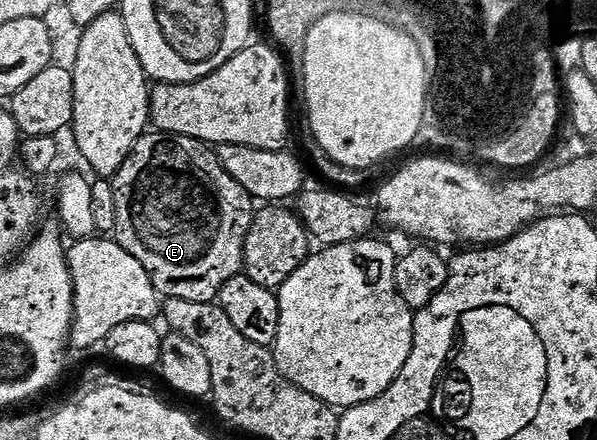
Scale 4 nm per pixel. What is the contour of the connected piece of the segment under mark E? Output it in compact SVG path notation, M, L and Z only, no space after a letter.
M145 133L139 138L137 145L133 145L125 165L121 165L121 169L113 177L113 182L115 196L117 197L117 221L115 222L113 238L125 250L133 253L133 257L137 257L137 261L141 261L141 265L145 265L145 273L149 273L149 277L153 281L153 285L158 289L160 296L164 300L180 299L181 301L201 301L202 303L216 302L221 289L225 285L225 281L229 281L243 270L245 237L253 225L257 210L256 200L251 198L251 194L245 189L241 189L241 185L237 185L237 181L233 181L233 177L229 177L229 173L225 173L218 154L208 144L193 137Z

